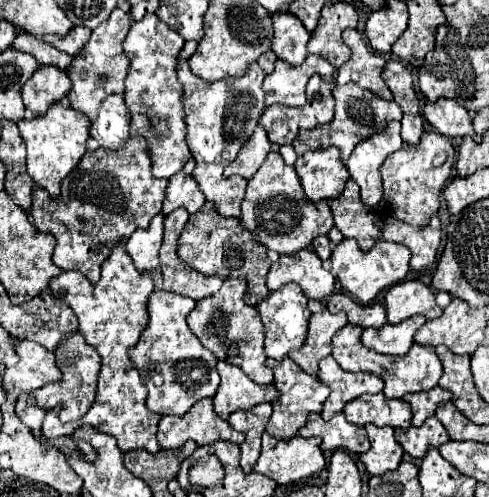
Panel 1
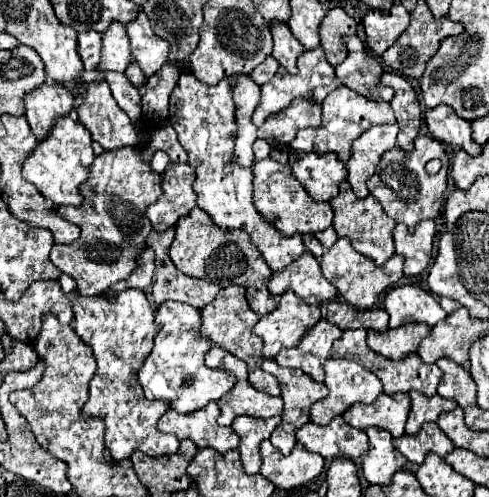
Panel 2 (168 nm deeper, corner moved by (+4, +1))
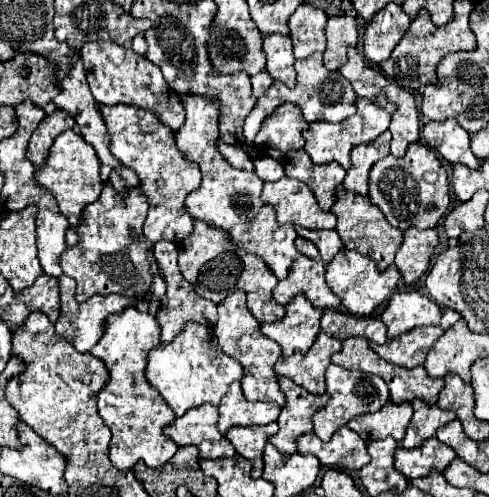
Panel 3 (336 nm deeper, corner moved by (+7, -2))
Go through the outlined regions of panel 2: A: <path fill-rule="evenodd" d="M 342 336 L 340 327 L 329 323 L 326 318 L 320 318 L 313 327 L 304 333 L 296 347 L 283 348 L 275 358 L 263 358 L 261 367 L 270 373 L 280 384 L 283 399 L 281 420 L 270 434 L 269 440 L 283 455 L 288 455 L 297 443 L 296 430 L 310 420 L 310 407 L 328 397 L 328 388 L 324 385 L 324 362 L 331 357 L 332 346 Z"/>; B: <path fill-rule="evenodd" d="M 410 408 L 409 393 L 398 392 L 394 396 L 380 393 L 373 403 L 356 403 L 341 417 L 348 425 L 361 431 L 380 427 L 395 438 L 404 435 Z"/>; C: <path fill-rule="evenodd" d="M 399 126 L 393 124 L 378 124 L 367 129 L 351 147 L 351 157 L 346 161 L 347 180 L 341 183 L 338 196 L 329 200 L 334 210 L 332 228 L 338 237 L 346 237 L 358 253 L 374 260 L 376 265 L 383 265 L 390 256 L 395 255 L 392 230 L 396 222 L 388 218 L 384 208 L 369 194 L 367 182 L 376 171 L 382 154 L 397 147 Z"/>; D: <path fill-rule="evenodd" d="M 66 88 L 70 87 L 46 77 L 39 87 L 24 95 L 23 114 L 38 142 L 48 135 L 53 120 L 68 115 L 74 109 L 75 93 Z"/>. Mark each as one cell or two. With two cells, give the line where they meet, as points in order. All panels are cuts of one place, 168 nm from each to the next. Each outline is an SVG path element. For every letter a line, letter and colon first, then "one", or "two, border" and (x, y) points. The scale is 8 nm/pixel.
A: two, border (275, 358), (282, 366), (300, 368), (315, 380), (322, 382)
B: one
C: two, border (347, 180), (346, 182), (351, 187), (352, 192), (358, 198), (363, 198), (369, 194)
D: one

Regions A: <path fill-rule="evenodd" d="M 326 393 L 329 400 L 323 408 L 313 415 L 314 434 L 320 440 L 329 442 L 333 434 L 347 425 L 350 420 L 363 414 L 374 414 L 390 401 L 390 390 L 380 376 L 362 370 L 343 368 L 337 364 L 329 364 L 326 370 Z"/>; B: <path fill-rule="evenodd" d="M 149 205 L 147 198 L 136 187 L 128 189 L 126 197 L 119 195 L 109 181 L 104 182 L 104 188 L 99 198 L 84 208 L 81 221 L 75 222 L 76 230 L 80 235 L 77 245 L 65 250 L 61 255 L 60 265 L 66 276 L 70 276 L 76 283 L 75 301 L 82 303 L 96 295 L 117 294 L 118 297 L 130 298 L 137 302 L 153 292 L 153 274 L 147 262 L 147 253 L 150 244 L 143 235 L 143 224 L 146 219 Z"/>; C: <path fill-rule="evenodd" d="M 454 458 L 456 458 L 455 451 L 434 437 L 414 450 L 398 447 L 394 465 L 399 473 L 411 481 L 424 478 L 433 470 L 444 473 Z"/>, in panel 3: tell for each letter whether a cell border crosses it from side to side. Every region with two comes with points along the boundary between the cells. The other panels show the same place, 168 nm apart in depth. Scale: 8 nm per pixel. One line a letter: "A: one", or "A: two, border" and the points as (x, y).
A: one
B: one
C: one

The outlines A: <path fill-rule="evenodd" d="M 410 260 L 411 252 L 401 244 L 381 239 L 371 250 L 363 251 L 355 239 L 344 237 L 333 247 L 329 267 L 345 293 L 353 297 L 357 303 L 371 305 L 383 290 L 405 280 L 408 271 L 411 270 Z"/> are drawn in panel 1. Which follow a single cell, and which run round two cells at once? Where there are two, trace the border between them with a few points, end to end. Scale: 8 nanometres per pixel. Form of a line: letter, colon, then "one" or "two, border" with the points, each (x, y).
A: one

